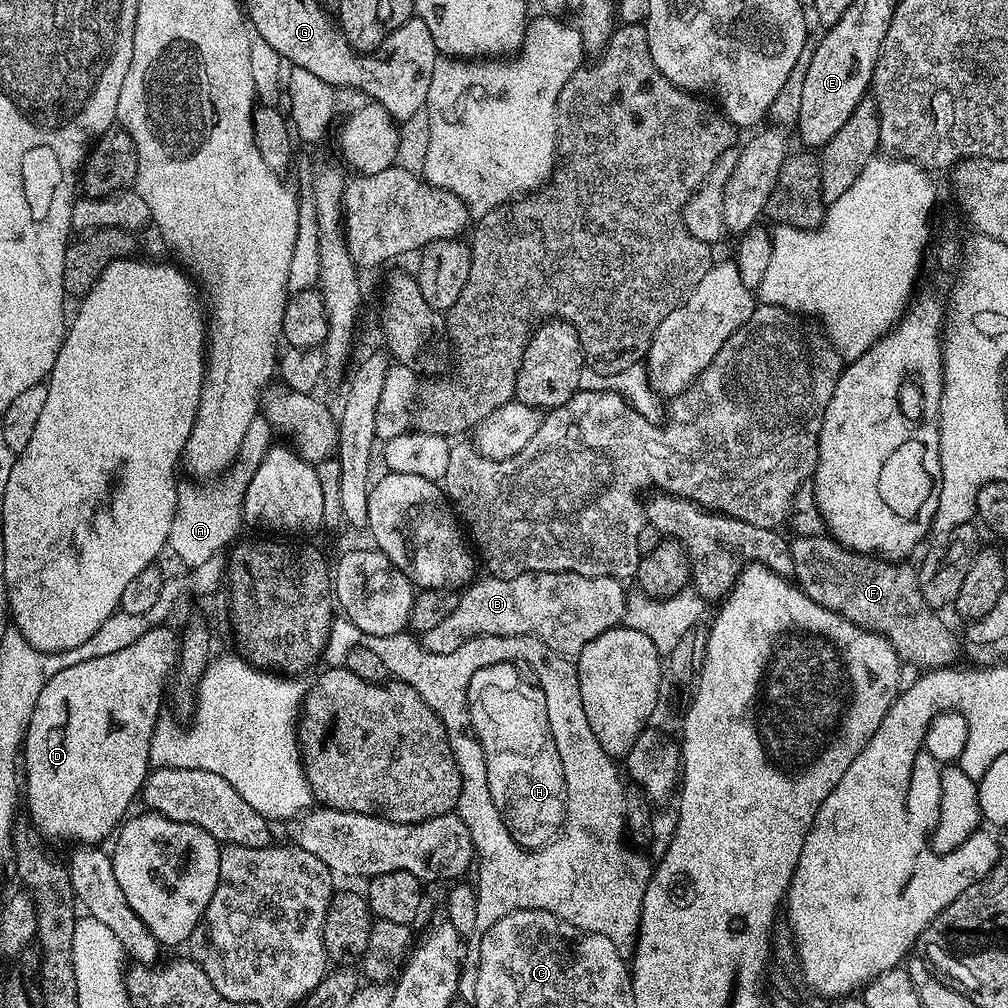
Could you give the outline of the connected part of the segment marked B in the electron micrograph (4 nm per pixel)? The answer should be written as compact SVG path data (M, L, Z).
M524 572L509 580L497 576L477 579L460 592L458 606L434 630L423 633L425 652L451 654L468 640L479 636L532 636L550 646L559 656L575 658L598 634L607 628L615 628L624 619L628 592L621 581L609 576L583 576L573 572Z

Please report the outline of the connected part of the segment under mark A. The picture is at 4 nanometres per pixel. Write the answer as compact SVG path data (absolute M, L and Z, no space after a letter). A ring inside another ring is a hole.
M257 414L246 438L240 447L240 454L231 468L225 472L222 485L212 487L208 495L192 486L177 491L176 517L171 523L167 547L176 554L177 558L190 570L202 567L216 552L223 551L237 539L237 532L242 528L243 507L246 486L254 471L261 464L262 458L271 448L274 433L269 420L263 414Z

